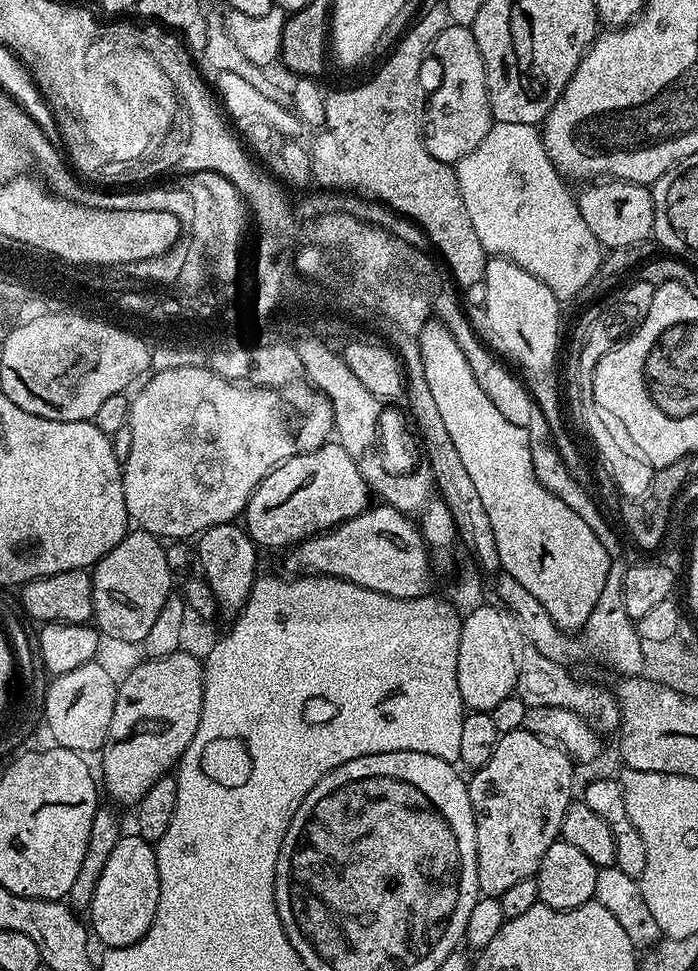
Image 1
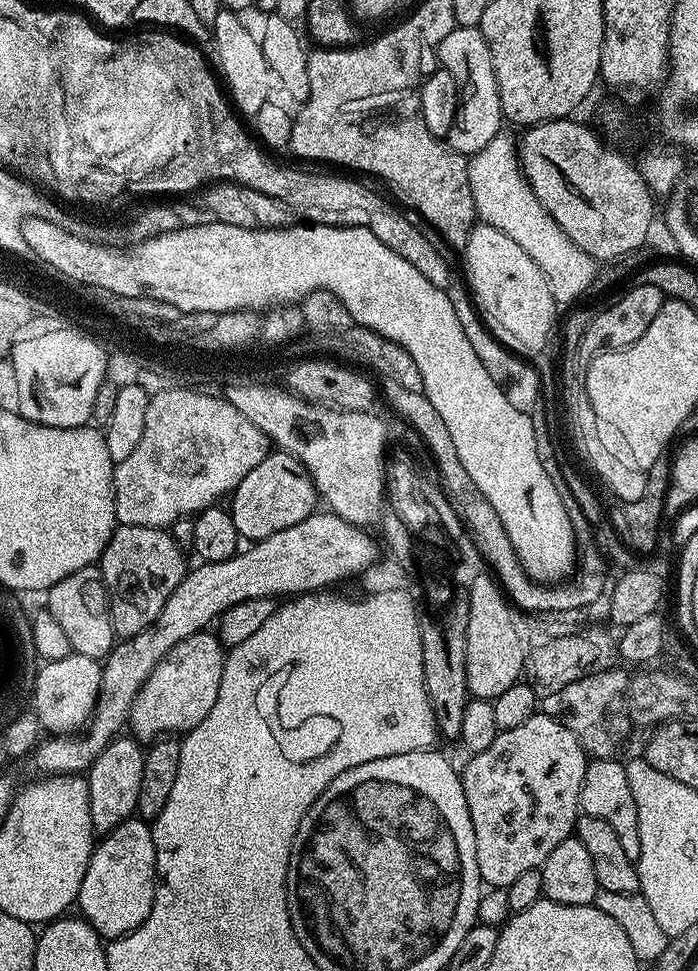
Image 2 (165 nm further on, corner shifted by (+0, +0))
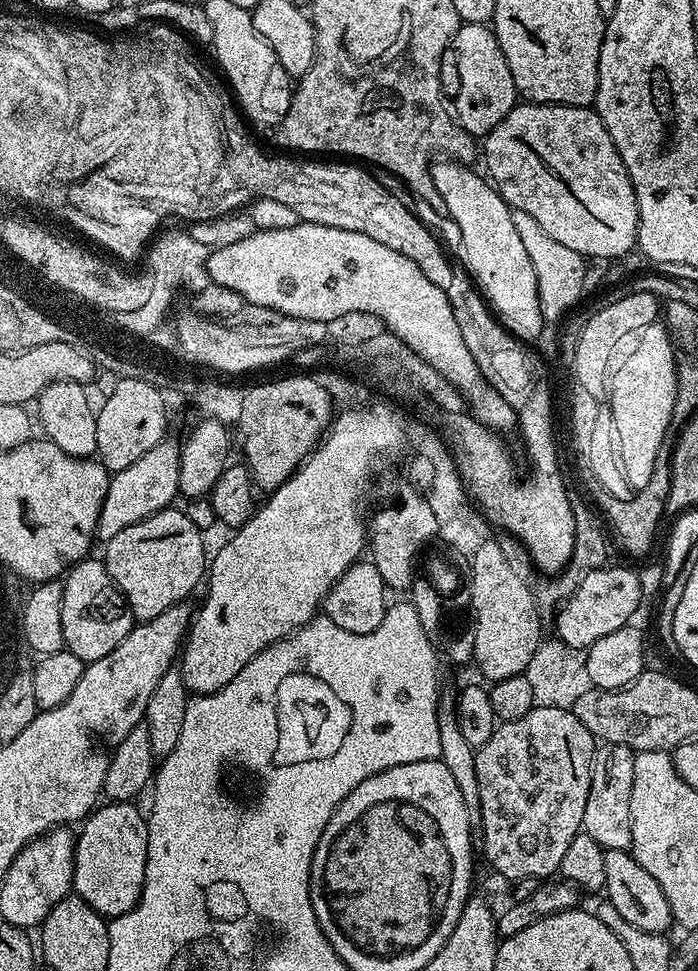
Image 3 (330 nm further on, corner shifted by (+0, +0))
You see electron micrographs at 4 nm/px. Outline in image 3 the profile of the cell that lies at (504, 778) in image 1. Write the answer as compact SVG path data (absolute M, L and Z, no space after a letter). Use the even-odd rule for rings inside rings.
M532 707L524 717L518 718L517 721L506 721L497 723L494 734L481 748L475 749L477 780L479 797L481 798L482 810L482 830L484 831L484 843L482 851L486 859L492 863L492 868L500 876L505 876L509 882L515 882L524 878L552 878L559 873L562 857L565 856L570 842L581 832L584 827L582 814L586 814L586 794L590 794L590 766L592 765L592 755L598 747L590 730L582 726L580 719L576 717L575 711L567 708L540 708Z

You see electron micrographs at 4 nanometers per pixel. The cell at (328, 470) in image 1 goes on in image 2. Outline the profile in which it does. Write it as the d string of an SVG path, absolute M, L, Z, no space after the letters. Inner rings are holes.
M283 450L273 451L258 464L231 493L230 511L236 531L245 541L264 540L270 534L278 534L317 511L316 483L308 469L294 456Z

